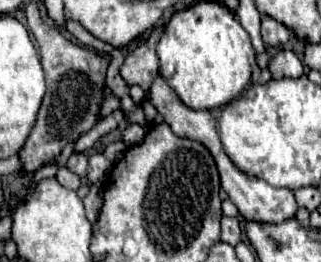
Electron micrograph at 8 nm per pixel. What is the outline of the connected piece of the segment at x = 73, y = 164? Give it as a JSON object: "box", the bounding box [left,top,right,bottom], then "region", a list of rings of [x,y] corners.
{"box":[67,153,87,179],"region":[[[73,153],[71,157],[69,157],[69,161],[67,161],[67,169],[69,171],[73,171],[75,175],[79,175],[81,179],[85,179],[87,175],[87,155],[83,155],[83,153]]]}

